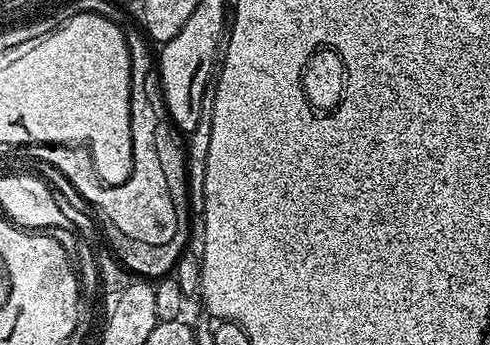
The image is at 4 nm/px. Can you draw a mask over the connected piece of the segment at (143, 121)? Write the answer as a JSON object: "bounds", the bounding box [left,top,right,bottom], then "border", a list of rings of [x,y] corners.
{"bounds":[89,25,175,242],"border":[[[138,25],[123,26],[123,35],[129,48],[131,57],[131,174],[124,178],[121,184],[116,186],[104,185],[100,194],[90,195],[89,202],[99,214],[106,211],[114,218],[113,224],[118,223],[128,234],[134,234],[135,238],[141,238],[146,242],[166,242],[171,238],[172,231],[175,230],[174,214],[172,214],[170,199],[167,198],[166,182],[163,180],[162,170],[159,170],[158,154],[155,154],[154,135],[155,118],[151,113],[151,107],[147,105],[146,93],[143,85],[152,81],[153,78],[153,50],[145,37],[144,31]]]}

